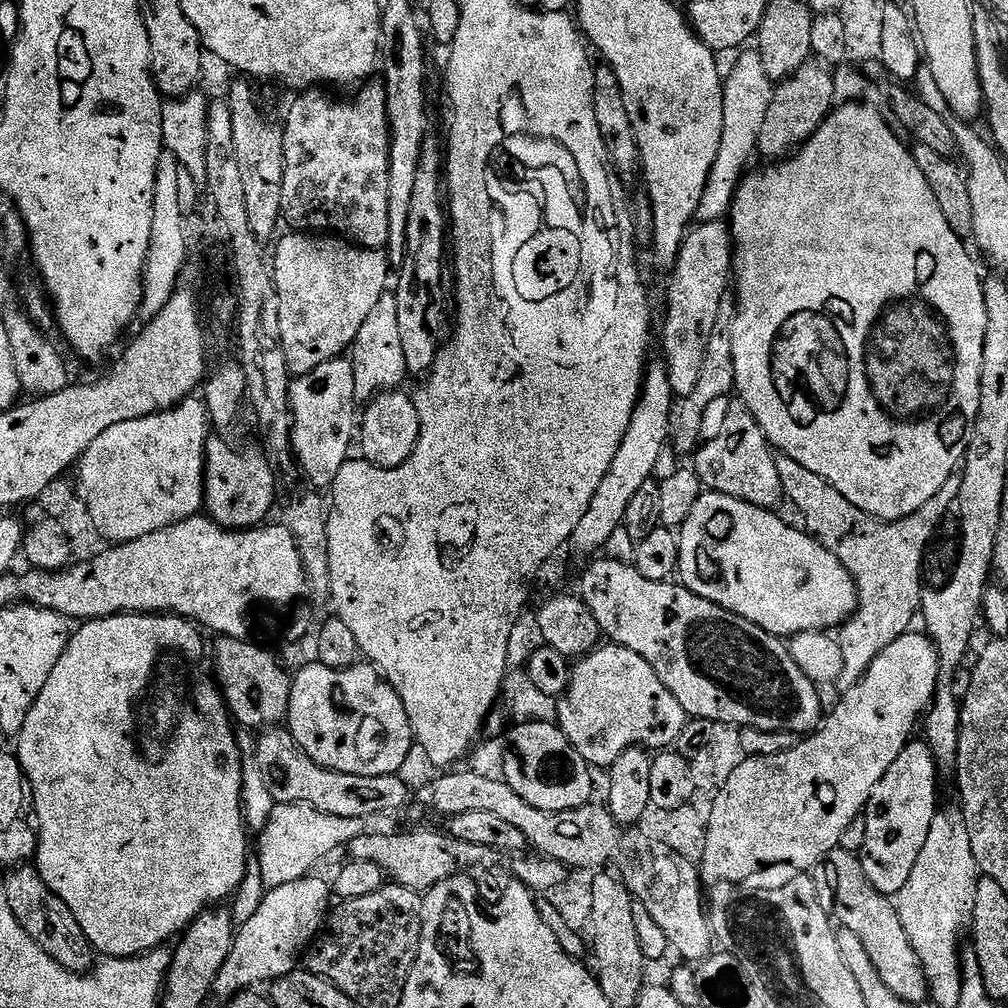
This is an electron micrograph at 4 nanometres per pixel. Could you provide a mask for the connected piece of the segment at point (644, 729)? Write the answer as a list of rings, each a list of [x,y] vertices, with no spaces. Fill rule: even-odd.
[[[611,642],[597,646],[571,665],[568,687],[564,689],[558,703],[560,705],[556,708],[555,723],[570,742],[570,746],[574,746],[574,750],[582,754],[584,761],[596,770],[611,769],[612,764],[618,762],[626,748],[643,746],[648,750],[664,750],[675,745],[678,734],[682,734],[685,724],[690,719],[678,698],[674,698],[674,694],[666,690],[666,686],[658,678],[650,662],[646,662],[646,658],[634,654],[634,650]]]

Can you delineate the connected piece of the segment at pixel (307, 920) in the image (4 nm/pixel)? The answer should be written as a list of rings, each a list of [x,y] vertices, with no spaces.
[[[310,874],[264,894],[262,902],[233,937],[231,952],[213,984],[215,995],[231,998],[239,991],[260,986],[256,984],[262,982],[269,983],[295,971],[301,954],[319,935],[330,906],[328,902],[332,899],[331,885],[315,876]]]

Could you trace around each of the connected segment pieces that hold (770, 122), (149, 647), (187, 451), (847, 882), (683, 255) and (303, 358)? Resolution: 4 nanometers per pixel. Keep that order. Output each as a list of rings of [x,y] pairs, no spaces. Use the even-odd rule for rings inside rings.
[[[809,62],[807,64],[803,64],[801,68],[799,68],[796,73],[792,76],[790,80],[781,80],[779,83],[775,85],[772,89],[772,101],[770,102],[770,110],[766,110],[766,122],[762,122],[762,134],[758,134],[758,142],[756,143],[757,153],[762,157],[765,156],[765,161],[772,162],[777,158],[784,158],[789,155],[793,150],[800,147],[800,145],[806,143],[813,134],[818,130],[818,126],[823,120],[825,120],[828,116],[828,113],[833,111],[834,103],[832,98],[834,96],[834,82],[832,81],[833,73],[829,71],[827,67],[821,66],[816,62]]]
[[[121,612],[118,616],[103,616],[100,620],[89,620],[81,623],[80,628],[71,633],[66,650],[62,658],[58,658],[58,666],[50,674],[46,686],[38,694],[34,706],[26,714],[24,725],[20,730],[19,736],[15,737],[14,755],[20,761],[20,768],[24,772],[24,779],[27,787],[30,789],[30,808],[36,811],[36,820],[34,819],[34,828],[36,833],[36,846],[34,849],[34,867],[40,873],[42,882],[54,893],[74,914],[82,934],[86,934],[88,943],[92,945],[97,953],[103,954],[108,958],[131,958],[133,956],[142,956],[153,950],[159,949],[160,944],[164,944],[168,939],[179,937],[184,929],[205,911],[209,905],[216,906],[239,886],[244,880],[244,867],[248,864],[248,844],[244,841],[244,812],[240,809],[240,791],[244,788],[244,776],[240,773],[240,748],[236,745],[236,736],[232,733],[234,721],[229,713],[228,706],[224,702],[224,697],[217,685],[204,673],[204,656],[206,660],[206,644],[200,637],[202,633],[201,625],[195,620],[187,620],[184,616],[174,616],[171,614],[141,614],[138,612]]]
[[[189,398],[183,400],[181,404],[177,404],[175,408],[167,408],[164,412],[155,412],[149,416],[142,418],[134,418],[130,422],[118,422],[114,426],[110,426],[106,430],[106,434],[98,434],[98,438],[94,438],[94,442],[84,452],[78,461],[78,467],[75,469],[75,483],[78,485],[78,495],[84,500],[85,506],[95,515],[95,527],[98,529],[99,535],[105,536],[106,539],[112,540],[116,544],[127,544],[134,538],[142,538],[146,534],[154,534],[154,530],[162,530],[166,526],[174,526],[178,522],[188,520],[190,517],[197,515],[204,505],[204,447],[207,446],[210,433],[210,421],[208,418],[208,410],[204,406],[203,399]]]
[[[836,848],[824,857],[824,873],[818,876],[823,903],[830,909],[840,928],[858,934],[862,946],[866,946],[866,954],[870,954],[870,962],[874,962],[874,970],[878,970],[878,978],[882,978],[882,982],[886,982],[886,986],[890,986],[890,990],[894,990],[898,998],[902,998],[910,1006],[927,1001],[928,979],[924,977],[914,946],[910,946],[910,938],[906,938],[906,930],[902,930],[895,903],[874,890],[870,878],[866,878],[866,870],[860,864],[859,855],[855,851],[847,852],[846,848]]]
[[[709,220],[707,222],[700,222],[689,231],[684,238],[684,244],[680,248],[680,253],[676,259],[676,264],[670,270],[672,281],[668,284],[668,309],[664,312],[664,337],[661,338],[660,344],[664,347],[664,357],[662,363],[668,370],[668,377],[670,378],[670,386],[672,387],[673,397],[683,398],[690,394],[690,390],[694,390],[694,386],[698,383],[698,374],[702,374],[702,358],[706,358],[706,342],[710,342],[710,334],[714,330],[714,326],[718,322],[718,314],[720,313],[720,303],[726,298],[727,290],[730,288],[730,273],[734,268],[734,241],[729,225],[724,220]]]
[[[288,234],[276,244],[276,257],[271,257],[272,278],[276,285],[276,304],[278,306],[278,323],[281,327],[281,346],[286,354],[286,366],[293,377],[305,376],[314,371],[318,366],[326,362],[343,357],[351,349],[356,340],[358,330],[362,330],[369,323],[368,315],[380,304],[380,299],[384,296],[384,287],[388,284],[388,268],[390,261],[383,251],[374,248],[359,247],[341,237],[331,234]]]

